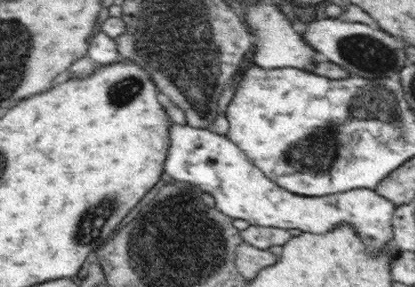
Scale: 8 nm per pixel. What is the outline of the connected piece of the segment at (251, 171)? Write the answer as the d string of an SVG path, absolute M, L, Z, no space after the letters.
M171 122L169 126L171 143L165 159L165 173L175 177L177 185L190 184L212 195L216 208L231 219L245 219L250 226L301 229L321 234L335 229L337 223L346 223L354 227L372 255L377 255L385 245L393 244L391 219L397 206L375 190L359 188L321 197L297 195L271 181L227 136L189 123L179 125Z

